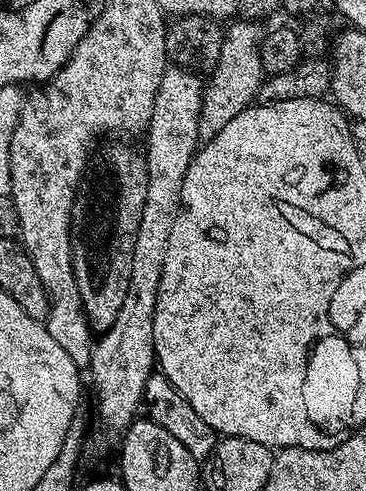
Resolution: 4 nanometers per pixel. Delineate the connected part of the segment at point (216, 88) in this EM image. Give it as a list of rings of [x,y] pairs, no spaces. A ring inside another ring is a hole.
[[[234,20],[225,27],[220,58],[216,68],[210,71],[205,79],[202,91],[202,107],[198,121],[198,137],[202,142],[212,141],[220,132],[220,128],[228,124],[228,120],[236,120],[236,116],[240,116],[240,112],[244,112],[247,106],[255,101],[264,77],[260,64],[263,33],[263,27],[257,21]]]

